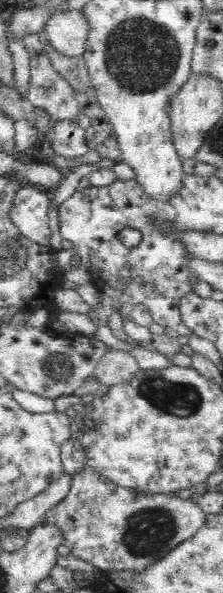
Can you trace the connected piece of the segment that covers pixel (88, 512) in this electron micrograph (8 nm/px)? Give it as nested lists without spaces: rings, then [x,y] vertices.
[[[86,464],[74,473],[69,494],[57,506],[47,511],[46,519],[58,524],[65,531],[64,545],[71,550],[73,556],[89,562],[101,569],[101,572],[142,573],[148,566],[167,556],[178,544],[194,537],[203,528],[207,514],[190,498],[181,499],[175,494],[147,494],[119,486]]]

